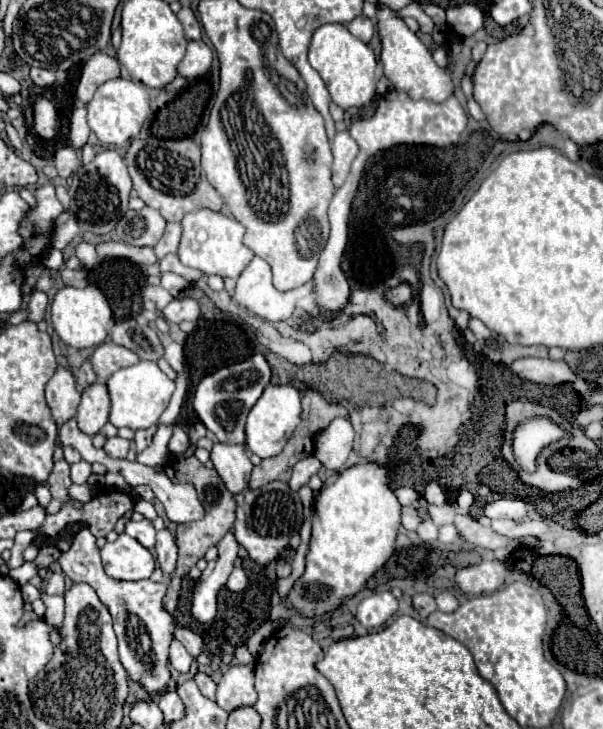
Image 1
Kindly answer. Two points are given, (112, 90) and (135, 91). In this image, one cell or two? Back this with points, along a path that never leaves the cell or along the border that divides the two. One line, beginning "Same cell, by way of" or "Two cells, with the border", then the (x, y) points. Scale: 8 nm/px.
Same cell, by way of (123, 89)

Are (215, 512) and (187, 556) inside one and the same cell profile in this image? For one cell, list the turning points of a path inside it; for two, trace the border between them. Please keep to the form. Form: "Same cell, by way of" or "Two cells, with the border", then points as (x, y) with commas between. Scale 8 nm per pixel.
Same cell, by way of (215, 521), (184, 549)

